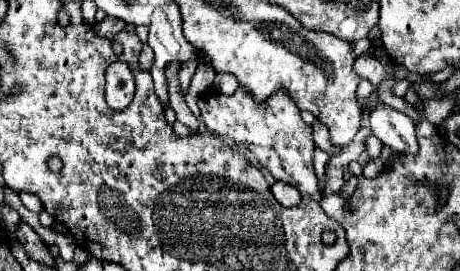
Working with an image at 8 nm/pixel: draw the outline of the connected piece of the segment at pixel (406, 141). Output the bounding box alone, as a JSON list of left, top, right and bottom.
[369,106,419,156]

